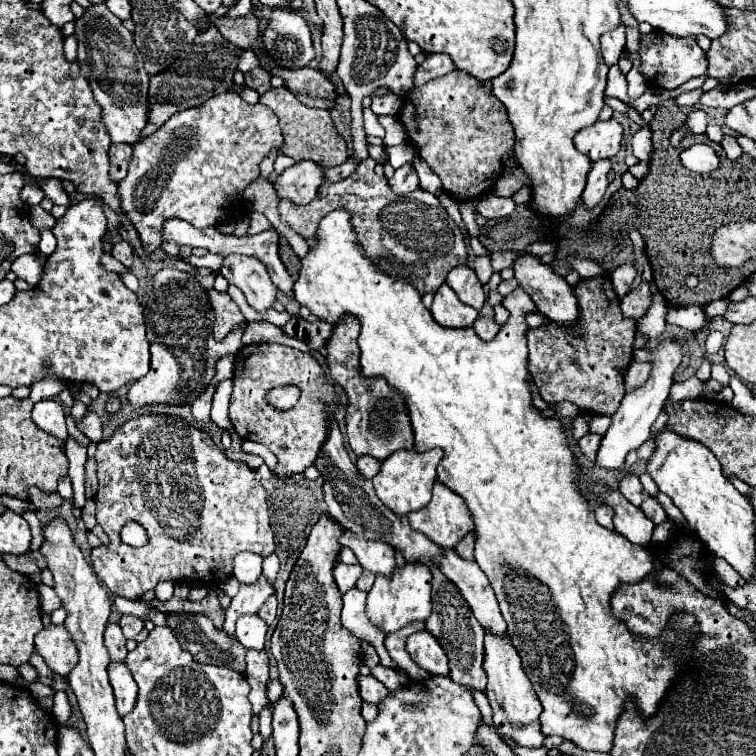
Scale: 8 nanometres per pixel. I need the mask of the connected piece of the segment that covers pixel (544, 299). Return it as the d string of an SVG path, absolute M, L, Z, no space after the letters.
M519 255L513 261L513 271L515 271L515 279L519 281L519 285L531 295L531 299L535 301L539 313L543 313L545 317L549 317L555 323L561 325L575 325L579 311L577 311L577 299L575 299L575 291L573 287L551 267L541 263L541 259L537 255Z

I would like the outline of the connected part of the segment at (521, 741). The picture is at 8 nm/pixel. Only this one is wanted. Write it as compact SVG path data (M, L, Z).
M491 633L485 635L485 673L489 679L485 695L493 707L493 723L499 727L499 731L521 747L543 747L545 735L541 733L539 725L541 703L529 677L521 669L521 659L509 639L499 639Z

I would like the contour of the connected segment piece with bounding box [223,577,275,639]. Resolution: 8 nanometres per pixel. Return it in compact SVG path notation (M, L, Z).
M261 577L257 585L241 585L239 593L233 597L227 613L225 613L225 627L223 631L235 639L235 623L243 615L257 615L261 605L273 595L273 587Z

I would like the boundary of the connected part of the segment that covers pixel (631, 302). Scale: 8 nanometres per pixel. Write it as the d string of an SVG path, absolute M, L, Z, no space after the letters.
M641 281L639 287L631 289L623 299L621 299L621 311L627 313L627 317L633 317L635 321L641 319L651 305L651 289L649 281Z

